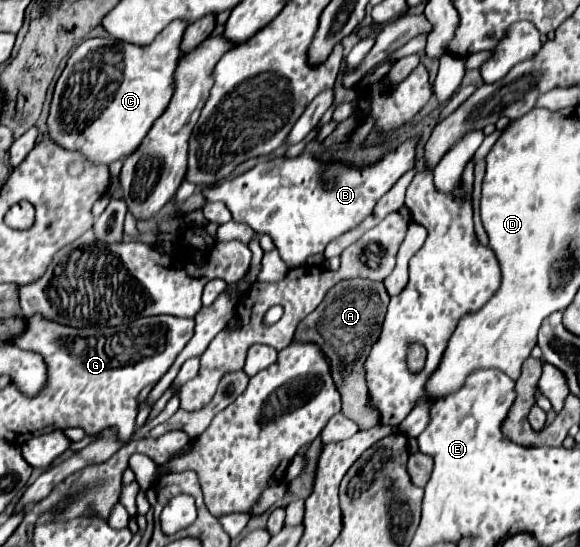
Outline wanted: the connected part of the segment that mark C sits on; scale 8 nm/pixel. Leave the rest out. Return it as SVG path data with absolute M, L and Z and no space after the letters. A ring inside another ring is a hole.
M174 20L148 46L126 44L112 36L84 40L72 52L66 68L62 70L56 82L50 104L50 116L48 116L48 136L64 150L78 150L86 158L90 158L90 162L98 162L98 164L112 164L132 154L140 146L142 138L148 134L154 120L164 112L164 108L170 102L172 74L180 58L178 46L184 30L186 30L186 22Z

